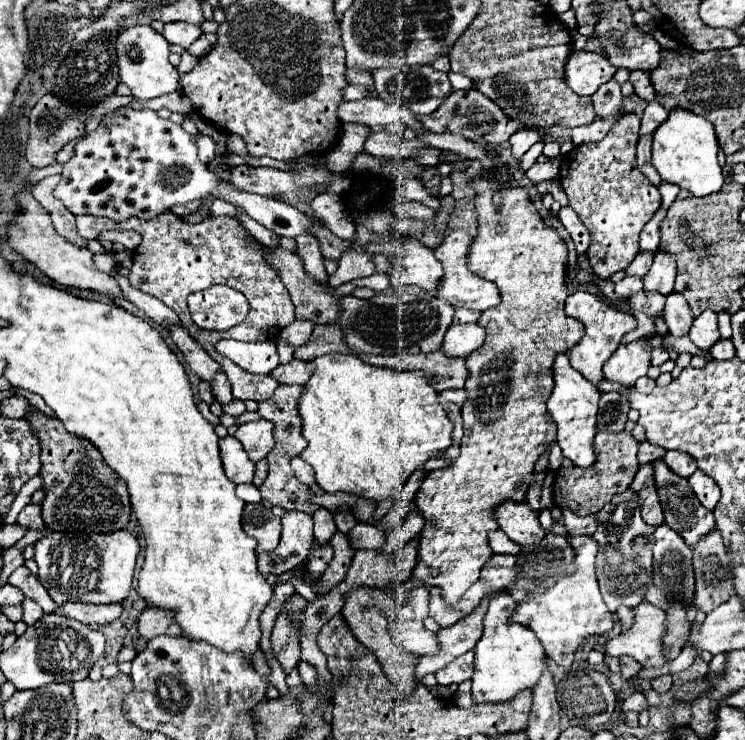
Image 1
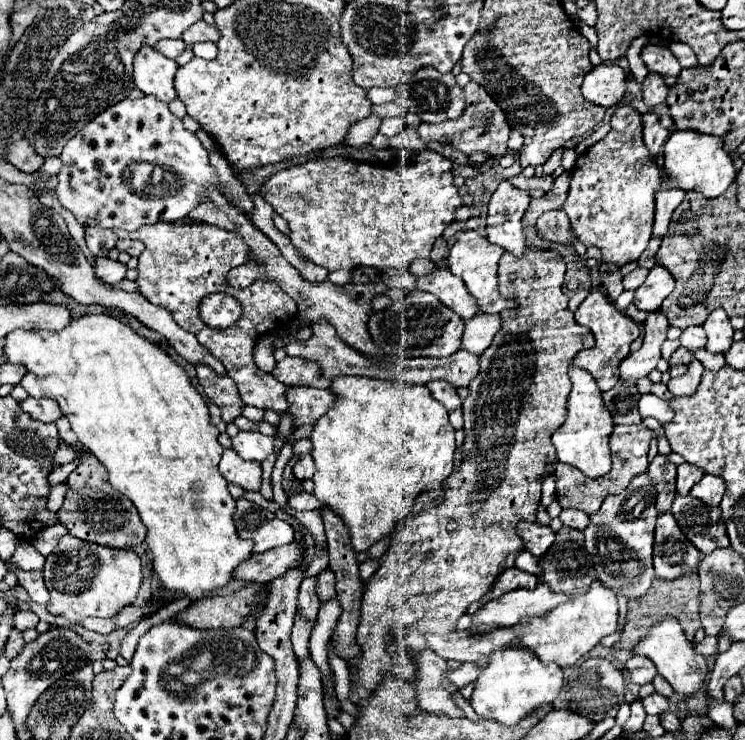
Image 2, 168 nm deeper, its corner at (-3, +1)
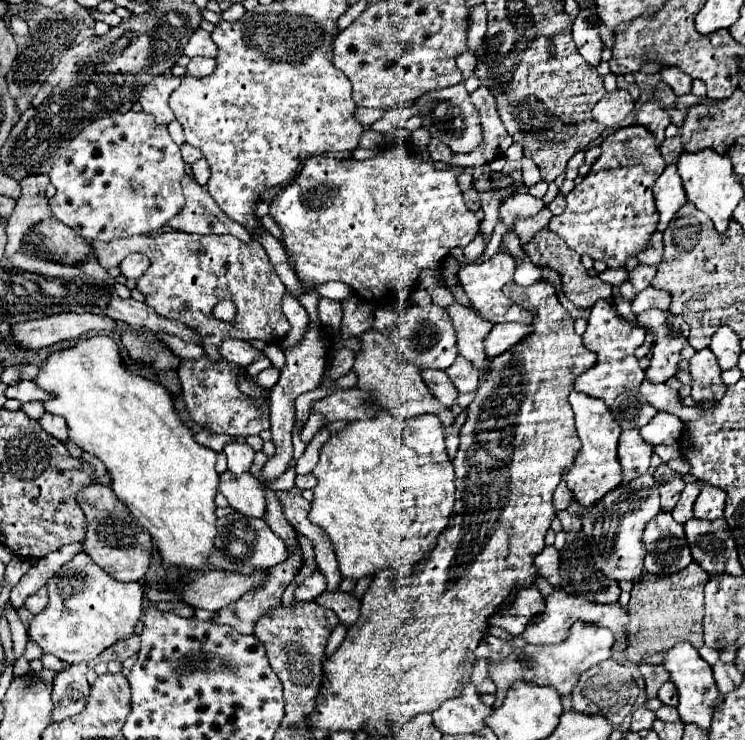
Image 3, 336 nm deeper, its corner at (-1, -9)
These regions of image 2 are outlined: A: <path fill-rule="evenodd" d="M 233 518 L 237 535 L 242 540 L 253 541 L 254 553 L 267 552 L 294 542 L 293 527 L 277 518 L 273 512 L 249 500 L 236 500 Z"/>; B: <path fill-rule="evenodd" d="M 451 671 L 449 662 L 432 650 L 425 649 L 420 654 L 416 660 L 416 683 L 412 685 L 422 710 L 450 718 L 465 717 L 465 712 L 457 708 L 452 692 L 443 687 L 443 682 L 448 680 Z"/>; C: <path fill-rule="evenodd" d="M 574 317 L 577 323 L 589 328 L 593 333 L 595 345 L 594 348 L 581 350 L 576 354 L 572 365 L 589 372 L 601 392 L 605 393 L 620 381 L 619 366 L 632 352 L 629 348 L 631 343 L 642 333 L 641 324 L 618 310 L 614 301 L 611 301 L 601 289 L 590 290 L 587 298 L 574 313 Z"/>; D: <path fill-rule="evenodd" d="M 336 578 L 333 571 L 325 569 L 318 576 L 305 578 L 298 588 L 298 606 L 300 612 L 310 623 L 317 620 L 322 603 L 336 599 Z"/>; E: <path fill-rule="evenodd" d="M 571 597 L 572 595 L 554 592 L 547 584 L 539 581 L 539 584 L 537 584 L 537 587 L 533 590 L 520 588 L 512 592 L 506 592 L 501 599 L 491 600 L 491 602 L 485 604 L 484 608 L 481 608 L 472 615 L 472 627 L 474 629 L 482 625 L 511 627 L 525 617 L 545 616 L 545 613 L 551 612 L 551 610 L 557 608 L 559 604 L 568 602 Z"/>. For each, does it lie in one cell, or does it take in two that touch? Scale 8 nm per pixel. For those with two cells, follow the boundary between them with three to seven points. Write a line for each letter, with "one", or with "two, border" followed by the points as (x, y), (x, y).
A: one
B: one
C: one
D: two, border (318, 576), (316, 594), (322, 602)
E: one

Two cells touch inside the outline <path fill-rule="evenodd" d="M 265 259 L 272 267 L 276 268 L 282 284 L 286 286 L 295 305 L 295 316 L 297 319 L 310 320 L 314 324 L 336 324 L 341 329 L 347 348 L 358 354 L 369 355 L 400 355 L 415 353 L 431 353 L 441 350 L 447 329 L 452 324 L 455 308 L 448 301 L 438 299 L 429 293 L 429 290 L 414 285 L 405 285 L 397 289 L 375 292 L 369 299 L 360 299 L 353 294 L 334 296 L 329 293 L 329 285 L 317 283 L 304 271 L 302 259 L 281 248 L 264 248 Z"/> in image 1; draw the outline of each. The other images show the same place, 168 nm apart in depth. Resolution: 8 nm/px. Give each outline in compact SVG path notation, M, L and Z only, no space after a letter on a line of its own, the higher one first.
M264 248L265 259L269 262L272 267L276 268L282 284L286 286L288 292L295 305L295 316L297 319L310 320L314 324L329 324L336 321L338 317L338 300L337 296L329 293L329 285L317 283L312 277L308 276L304 271L302 259L292 253L281 248Z
M414 285L375 292L369 299L345 294L337 300L338 317L333 324L341 329L347 348L358 354L388 356L439 351L455 313L448 301Z

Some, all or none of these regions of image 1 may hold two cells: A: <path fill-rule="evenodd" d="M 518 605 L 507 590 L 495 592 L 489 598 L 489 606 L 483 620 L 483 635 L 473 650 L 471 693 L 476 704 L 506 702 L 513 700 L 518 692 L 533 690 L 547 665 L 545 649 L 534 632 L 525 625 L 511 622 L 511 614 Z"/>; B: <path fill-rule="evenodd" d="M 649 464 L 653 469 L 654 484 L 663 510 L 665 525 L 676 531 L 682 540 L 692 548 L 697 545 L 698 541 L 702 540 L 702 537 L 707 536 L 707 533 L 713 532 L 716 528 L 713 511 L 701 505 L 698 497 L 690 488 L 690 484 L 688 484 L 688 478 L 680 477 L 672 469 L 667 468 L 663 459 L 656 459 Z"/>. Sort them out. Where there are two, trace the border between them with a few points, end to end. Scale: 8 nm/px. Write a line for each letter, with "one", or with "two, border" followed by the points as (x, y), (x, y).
A: one
B: one

